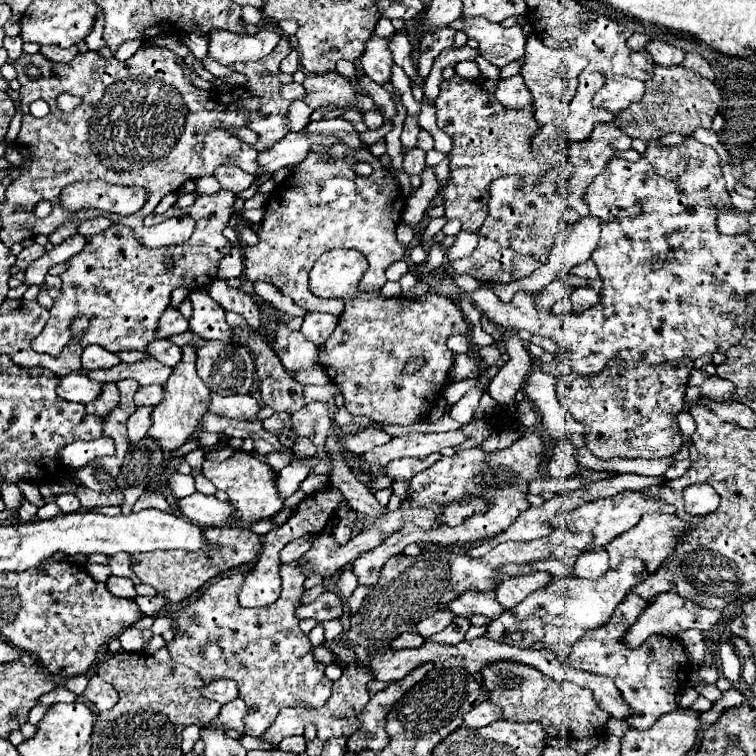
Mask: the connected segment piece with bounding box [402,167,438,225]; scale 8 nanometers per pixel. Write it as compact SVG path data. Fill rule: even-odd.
M426 167L424 173L422 173L422 187L406 199L406 209L404 209L404 215L402 219L406 223L420 223L422 221L422 215L426 213L428 209L428 203L430 199L436 195L438 191L438 181L436 181L436 175L434 175L434 169L432 167Z

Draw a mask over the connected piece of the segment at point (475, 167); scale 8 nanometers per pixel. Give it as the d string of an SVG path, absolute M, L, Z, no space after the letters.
M454 75L452 79L442 79L440 95L436 99L436 121L438 127L452 139L450 153L450 183L442 191L446 201L446 219L460 219L462 231L474 233L482 227L488 215L490 183L508 173L516 175L544 175L548 169L568 159L564 153L568 141L564 137L554 137L536 153L532 147L532 137L538 133L540 125L534 119L534 109L506 109L486 89L478 87L478 79L462 79Z

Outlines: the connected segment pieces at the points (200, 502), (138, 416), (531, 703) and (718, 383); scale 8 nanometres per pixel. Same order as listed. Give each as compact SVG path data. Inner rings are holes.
M194 493L190 497L178 499L178 511L200 527L210 527L210 525L220 527L234 521L232 505L218 501L214 495Z
M138 407L138 409L128 417L126 427L128 427L128 439L130 439L132 443L136 443L136 441L140 441L142 437L146 437L146 433L148 433L148 429L150 429L150 425L152 425L150 413L152 413L152 409L148 409L148 407Z
M498 661L482 667L478 673L482 675L482 689L490 693L488 701L502 711L500 719L514 723L536 721L550 737L584 739L588 735L602 735L606 729L606 721L610 719L608 711L598 707L598 701L588 687L578 687L570 681L556 681L524 663Z
M694 369L688 381L690 387L700 387L702 397L710 397L714 401L732 401L732 383L720 377L708 377L704 371Z

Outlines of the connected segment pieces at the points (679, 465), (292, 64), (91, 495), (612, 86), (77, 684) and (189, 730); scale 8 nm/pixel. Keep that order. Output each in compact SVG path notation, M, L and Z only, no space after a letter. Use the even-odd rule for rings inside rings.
M690 459L674 462L665 472L663 477L668 480L673 480L681 477L692 465Z
M292 49L292 51L290 51L290 55L280 63L280 69L282 69L282 73L290 73L290 75L292 75L296 69L300 69L296 49Z
M86 487L76 489L76 497L80 499L84 509L92 509L92 507L106 507L106 505L122 505L122 493L120 489L114 489L112 493L96 493L90 491Z
M610 77L606 85L594 95L594 105L612 113L624 111L628 105L640 101L644 95L644 81L628 77Z
M80 675L80 677L72 677L66 681L66 689L76 693L76 695L82 695L82 691L86 689L86 683L88 683L88 677L86 675Z
M190 725L190 727L186 727L184 731L182 731L182 749L186 749L186 751L192 751L192 747L196 745L196 741L200 739L200 727L196 727L196 725Z

